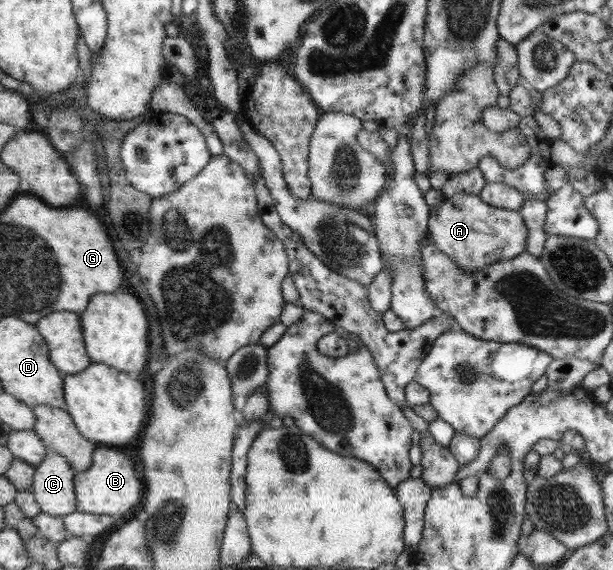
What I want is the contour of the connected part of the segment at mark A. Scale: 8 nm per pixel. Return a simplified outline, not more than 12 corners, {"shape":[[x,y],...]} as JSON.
{"shape":[[458,193],[431,207],[427,236],[476,272],[525,252],[518,211]]}

